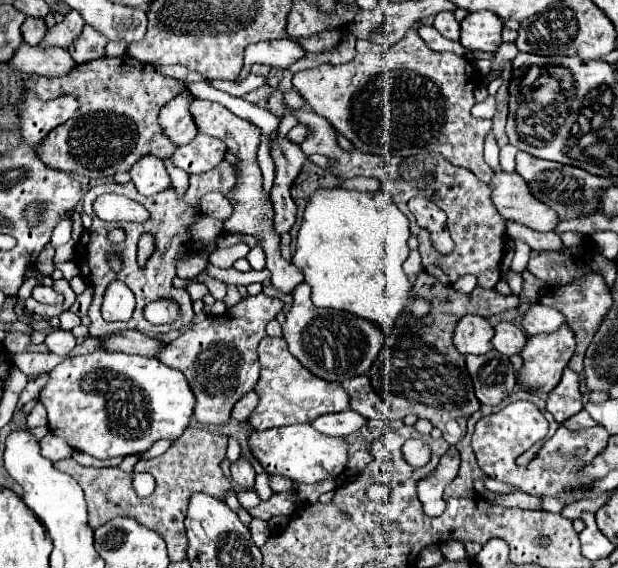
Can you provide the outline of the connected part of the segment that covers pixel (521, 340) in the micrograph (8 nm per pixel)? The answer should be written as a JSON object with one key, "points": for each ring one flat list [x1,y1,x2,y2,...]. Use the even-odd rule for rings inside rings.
{"points":[[501,320,495,326,495,336,491,340,493,348,497,348,499,352,511,356,511,354,519,354,523,350,523,344,527,342,525,332,521,332,515,324]]}

